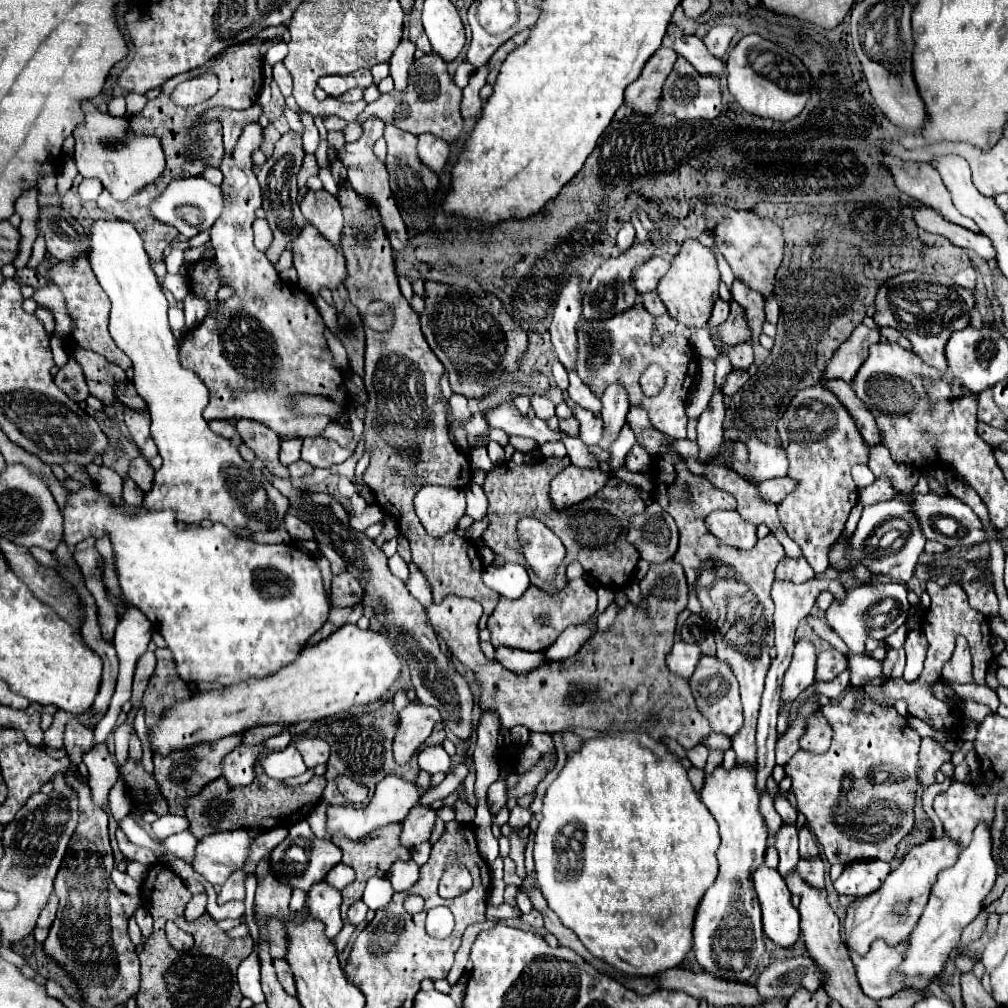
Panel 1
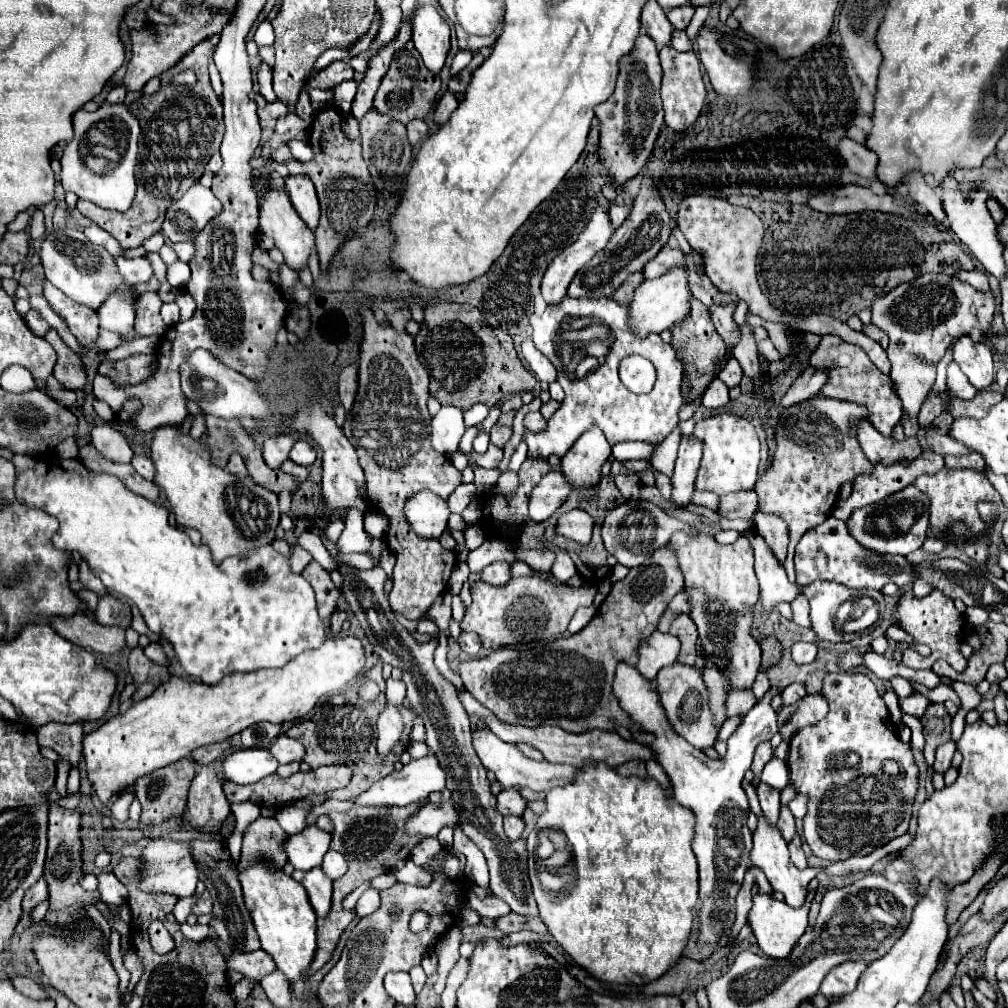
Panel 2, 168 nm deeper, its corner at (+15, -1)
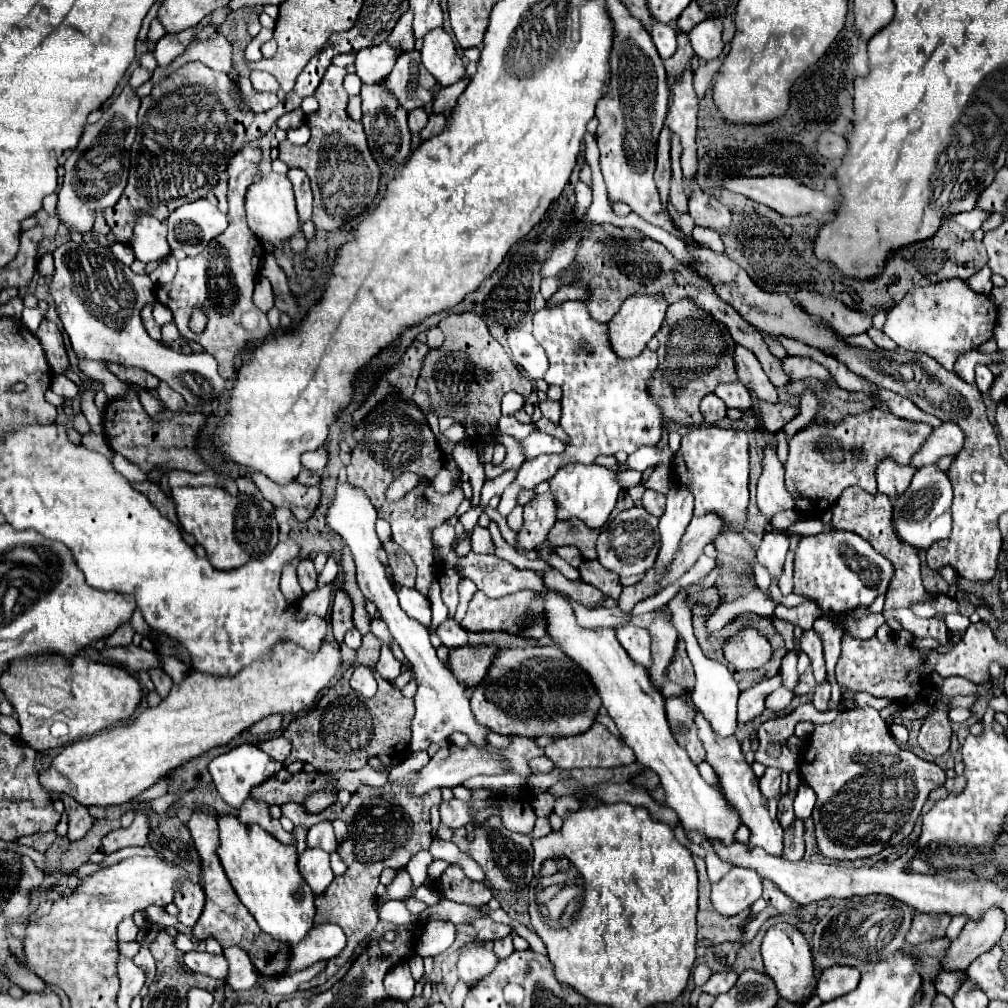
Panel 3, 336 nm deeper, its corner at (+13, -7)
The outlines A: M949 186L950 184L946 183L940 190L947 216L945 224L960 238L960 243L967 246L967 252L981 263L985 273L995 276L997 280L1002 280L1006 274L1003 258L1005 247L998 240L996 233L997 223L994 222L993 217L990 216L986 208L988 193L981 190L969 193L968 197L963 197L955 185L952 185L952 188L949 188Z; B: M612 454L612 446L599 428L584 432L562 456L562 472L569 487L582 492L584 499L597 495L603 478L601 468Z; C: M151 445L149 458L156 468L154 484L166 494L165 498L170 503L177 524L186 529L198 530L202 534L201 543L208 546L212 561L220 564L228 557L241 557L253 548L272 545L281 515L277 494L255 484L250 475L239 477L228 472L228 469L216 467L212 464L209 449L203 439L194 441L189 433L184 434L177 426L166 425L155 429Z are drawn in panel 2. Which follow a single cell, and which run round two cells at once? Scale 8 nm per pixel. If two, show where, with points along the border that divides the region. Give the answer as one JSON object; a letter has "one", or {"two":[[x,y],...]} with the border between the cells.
{"A":"one","B":"one","C":"one"}

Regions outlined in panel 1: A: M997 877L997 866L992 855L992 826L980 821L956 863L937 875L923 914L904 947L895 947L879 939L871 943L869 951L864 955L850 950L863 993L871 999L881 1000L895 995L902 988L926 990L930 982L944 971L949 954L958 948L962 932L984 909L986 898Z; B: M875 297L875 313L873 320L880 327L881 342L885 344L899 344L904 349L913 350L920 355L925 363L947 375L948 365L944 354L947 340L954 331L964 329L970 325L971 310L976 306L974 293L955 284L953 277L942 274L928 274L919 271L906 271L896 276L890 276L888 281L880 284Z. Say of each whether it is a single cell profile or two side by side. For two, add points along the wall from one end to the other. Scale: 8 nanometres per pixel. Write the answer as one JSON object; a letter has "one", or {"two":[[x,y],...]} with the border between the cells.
{"A":{"two":[[903,947],[903,957],[899,970],[905,977],[903,981],[904,987]]},"B":{"two":[[880,328],[895,328],[911,344],[912,349]]}}

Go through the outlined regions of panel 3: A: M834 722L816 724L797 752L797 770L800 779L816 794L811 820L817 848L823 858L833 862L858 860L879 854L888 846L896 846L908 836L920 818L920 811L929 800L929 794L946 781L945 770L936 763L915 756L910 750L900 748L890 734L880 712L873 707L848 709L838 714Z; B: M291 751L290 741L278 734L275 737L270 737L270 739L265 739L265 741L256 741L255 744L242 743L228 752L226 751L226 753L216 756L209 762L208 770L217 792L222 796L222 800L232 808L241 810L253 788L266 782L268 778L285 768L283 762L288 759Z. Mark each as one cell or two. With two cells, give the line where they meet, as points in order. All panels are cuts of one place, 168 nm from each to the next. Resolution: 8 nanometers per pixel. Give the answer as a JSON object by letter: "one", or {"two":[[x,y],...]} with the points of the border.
{"A":"one","B":{"two":[[255,744],[270,757],[282,763]]}}

